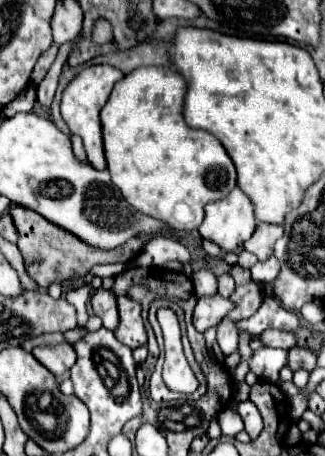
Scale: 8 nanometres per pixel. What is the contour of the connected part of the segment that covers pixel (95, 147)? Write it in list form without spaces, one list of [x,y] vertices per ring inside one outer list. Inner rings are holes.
[[[91,65],[85,67],[63,91],[61,97],[61,117],[67,123],[73,135],[79,135],[87,153],[89,165],[95,169],[105,169],[105,153],[103,153],[103,139],[101,139],[101,121],[99,111],[107,103],[113,85],[123,77],[123,73],[111,65]]]

